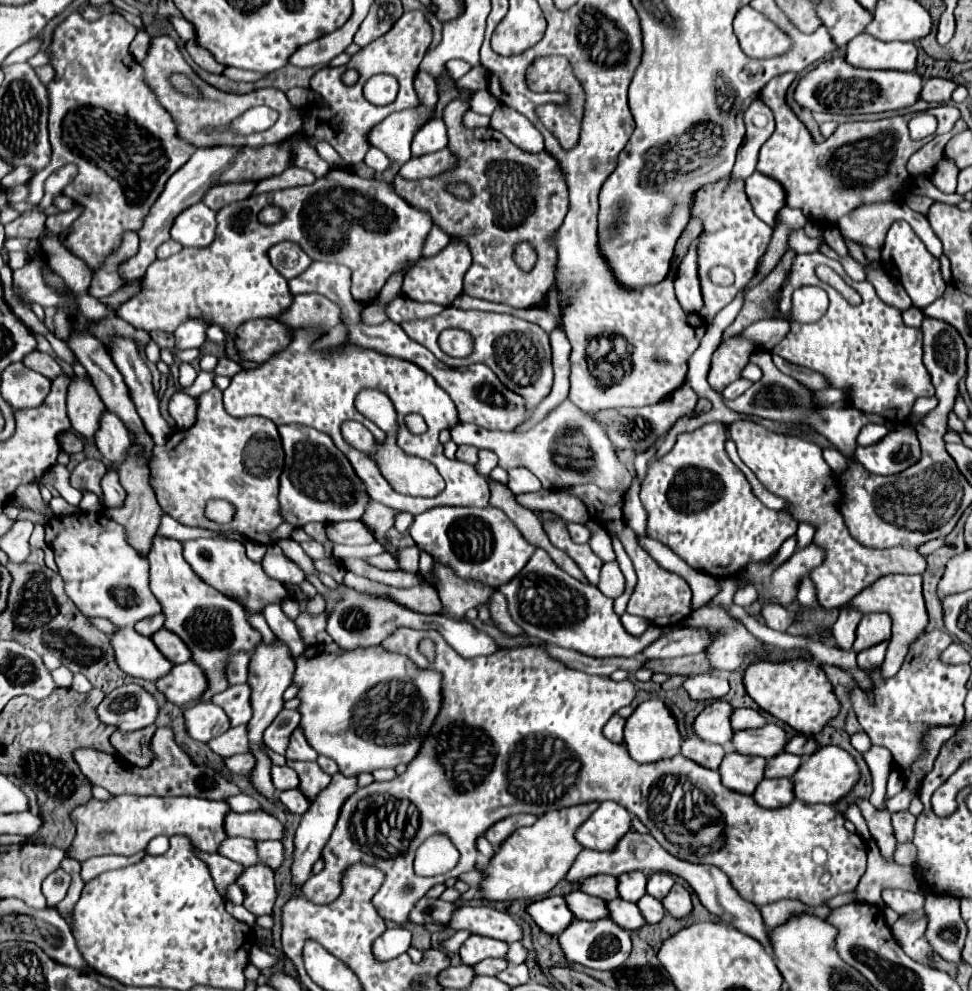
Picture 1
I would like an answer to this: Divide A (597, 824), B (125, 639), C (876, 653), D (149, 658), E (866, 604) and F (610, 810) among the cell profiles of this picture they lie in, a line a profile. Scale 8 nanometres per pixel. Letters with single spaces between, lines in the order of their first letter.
A F
B D
C
E

